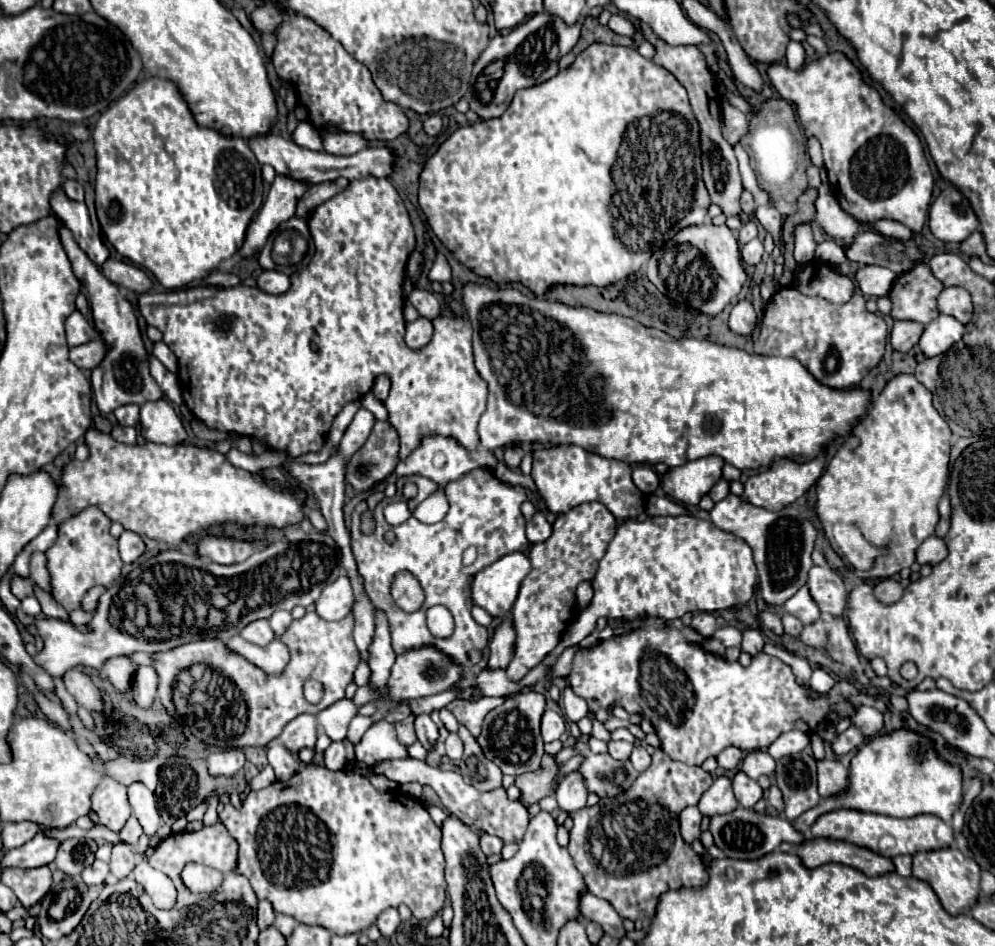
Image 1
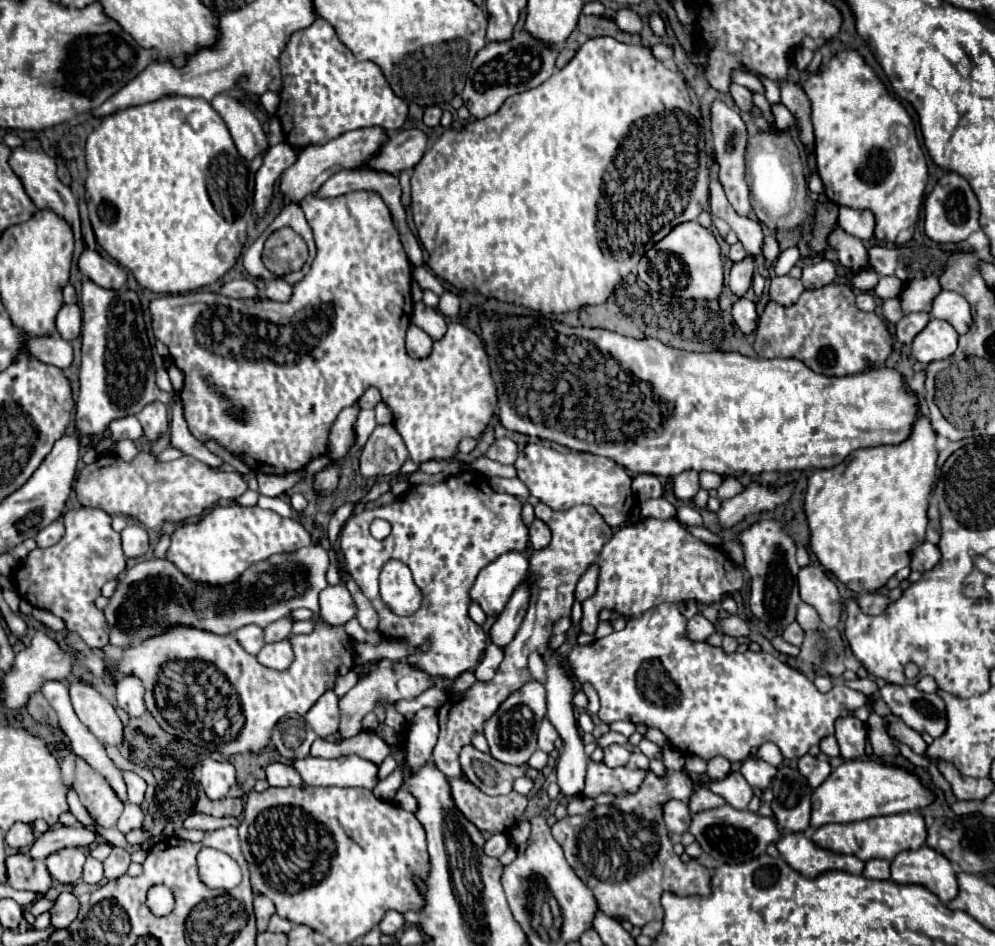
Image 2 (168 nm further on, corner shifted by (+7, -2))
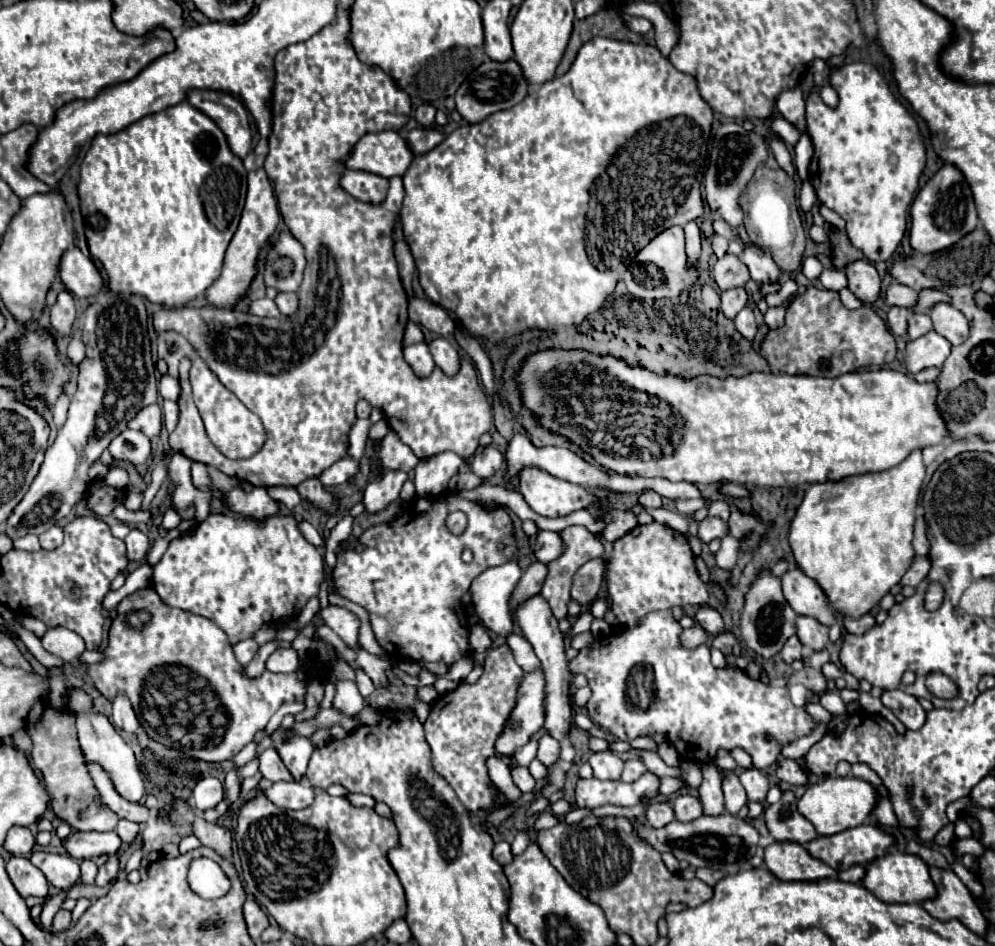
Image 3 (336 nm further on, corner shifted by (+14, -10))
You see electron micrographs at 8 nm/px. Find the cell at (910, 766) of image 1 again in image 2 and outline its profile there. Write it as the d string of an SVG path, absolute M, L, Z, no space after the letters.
M851 759L839 765L819 789L811 795L811 825L815 831L825 823L851 823L867 817L897 815L905 811L919 811L935 801L935 793L921 783L921 779L903 767L875 763L873 759Z

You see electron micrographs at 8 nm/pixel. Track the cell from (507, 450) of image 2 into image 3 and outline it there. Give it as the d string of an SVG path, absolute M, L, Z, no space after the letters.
M488 445L488 447L480 447L480 449L474 453L474 457L472 457L472 461L470 461L470 469L472 469L478 477L486 479L486 477L494 475L494 473L500 469L502 461L504 461L504 453L502 453L498 447Z

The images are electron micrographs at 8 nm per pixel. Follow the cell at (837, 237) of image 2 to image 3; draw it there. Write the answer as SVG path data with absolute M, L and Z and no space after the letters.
M854 261L846 267L848 275L848 289L862 301L874 303L880 297L880 277L872 263L868 261Z

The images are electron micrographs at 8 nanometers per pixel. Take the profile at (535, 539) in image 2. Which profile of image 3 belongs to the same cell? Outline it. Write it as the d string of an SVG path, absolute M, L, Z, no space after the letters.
M538 531L534 539L534 555L538 561L550 563L564 553L564 541L560 533L554 531Z

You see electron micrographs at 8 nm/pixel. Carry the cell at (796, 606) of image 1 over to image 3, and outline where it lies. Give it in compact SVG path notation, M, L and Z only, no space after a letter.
M798 617L796 627L798 627L798 639L802 641L802 645L806 645L814 651L822 651L828 647L828 643L830 643L828 627L822 625L820 621L816 621L812 617Z

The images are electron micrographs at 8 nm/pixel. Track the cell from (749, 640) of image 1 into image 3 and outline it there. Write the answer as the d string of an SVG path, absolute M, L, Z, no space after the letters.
M708 605L700 607L700 609L696 611L696 617L694 617L694 619L696 619L696 623L698 623L704 631L708 631L710 635L718 635L718 633L726 631L726 629L724 629L724 623L722 623L720 613L718 613L716 609L708 607Z

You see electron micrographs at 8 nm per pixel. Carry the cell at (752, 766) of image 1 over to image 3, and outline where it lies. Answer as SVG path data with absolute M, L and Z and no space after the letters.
M754 767L746 769L740 775L740 781L742 781L750 801L756 801L756 803L762 803L762 805L766 803L766 793L768 793L770 785L768 785L768 779L766 779L766 775L762 771L758 771Z

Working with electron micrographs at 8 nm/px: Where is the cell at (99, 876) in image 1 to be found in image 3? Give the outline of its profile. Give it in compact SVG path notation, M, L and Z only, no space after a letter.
M86 859L80 863L80 869L82 869L82 875L80 875L80 881L82 883L94 883L94 877L96 877L96 863L92 859Z

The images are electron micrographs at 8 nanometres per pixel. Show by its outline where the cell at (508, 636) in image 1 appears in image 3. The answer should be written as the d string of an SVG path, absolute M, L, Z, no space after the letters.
M534 561L534 563L524 571L524 575L522 575L518 587L514 589L512 605L516 607L518 603L526 601L528 597L540 593L546 575L548 575L548 565L546 565L546 563L540 563L540 561Z

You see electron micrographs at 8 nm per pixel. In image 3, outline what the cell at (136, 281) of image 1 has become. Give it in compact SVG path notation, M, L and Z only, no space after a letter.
M78 247L64 251L58 263L58 275L66 289L76 297L90 297L102 289L102 277L90 257L82 255Z

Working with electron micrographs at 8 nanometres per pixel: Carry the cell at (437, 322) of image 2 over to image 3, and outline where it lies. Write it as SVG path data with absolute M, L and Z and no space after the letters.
M438 337L436 341L430 343L430 353L436 361L436 365L446 373L446 375L456 375L460 371L460 351L456 343L450 343L444 337Z

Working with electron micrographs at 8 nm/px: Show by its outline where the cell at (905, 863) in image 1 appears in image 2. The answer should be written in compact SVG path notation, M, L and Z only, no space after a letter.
M871 859L867 861L863 875L867 879L877 879L877 881L891 879L891 863L887 859Z

